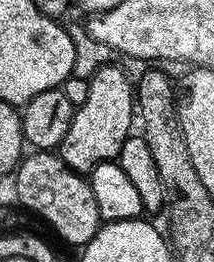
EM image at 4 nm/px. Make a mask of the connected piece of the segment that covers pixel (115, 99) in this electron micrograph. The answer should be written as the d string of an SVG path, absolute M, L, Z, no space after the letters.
M106 66L88 78L87 101L74 110L71 129L67 129L67 137L61 142L61 160L73 171L88 173L95 169L95 165L114 162L119 149L123 149L123 141L134 130L135 87L131 79L113 66Z

